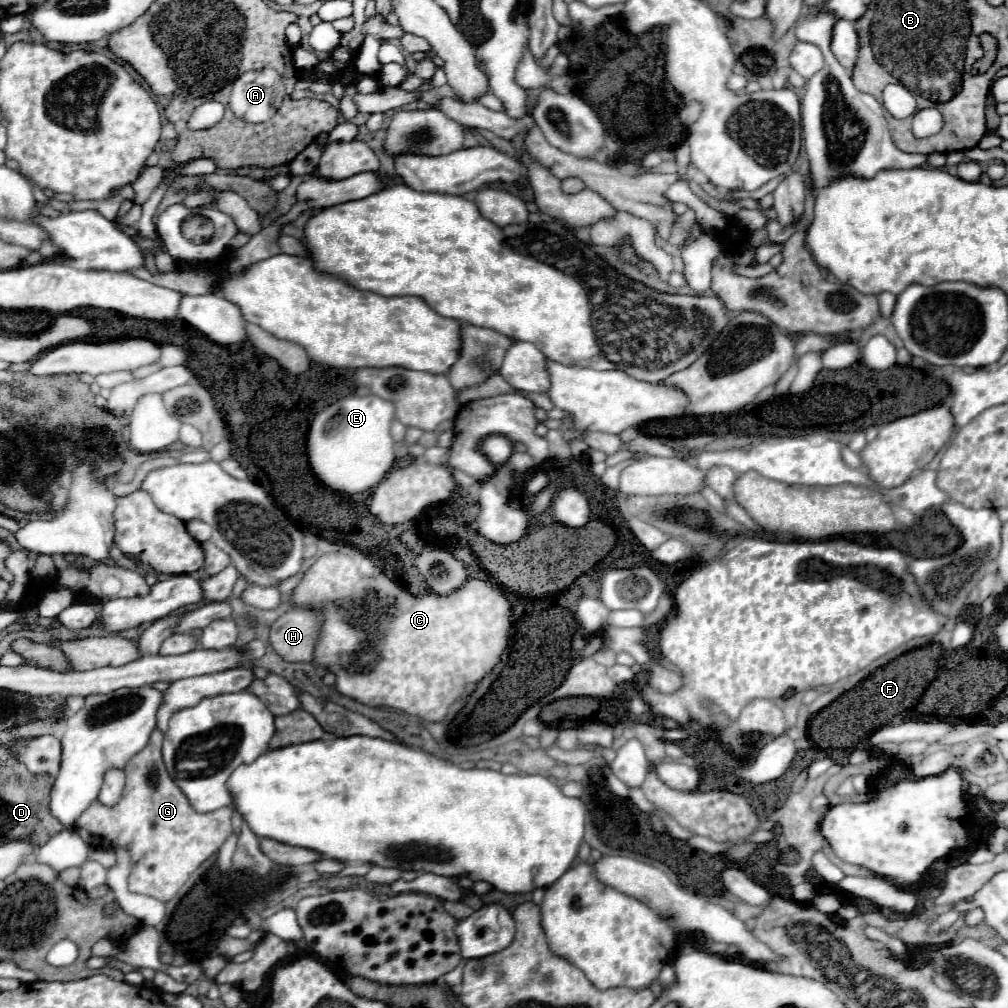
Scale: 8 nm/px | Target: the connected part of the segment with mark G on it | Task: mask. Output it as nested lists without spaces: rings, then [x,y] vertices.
[[[154,729],[148,745],[126,765],[126,787],[120,803],[116,807],[106,807],[100,801],[94,801],[78,817],[76,831],[88,845],[130,849],[130,891],[150,895],[166,903],[178,893],[190,875],[232,835],[230,819],[234,807],[222,807],[210,813],[194,811],[186,795],[182,795],[182,791],[166,773],[160,753],[162,739],[164,733]]]

